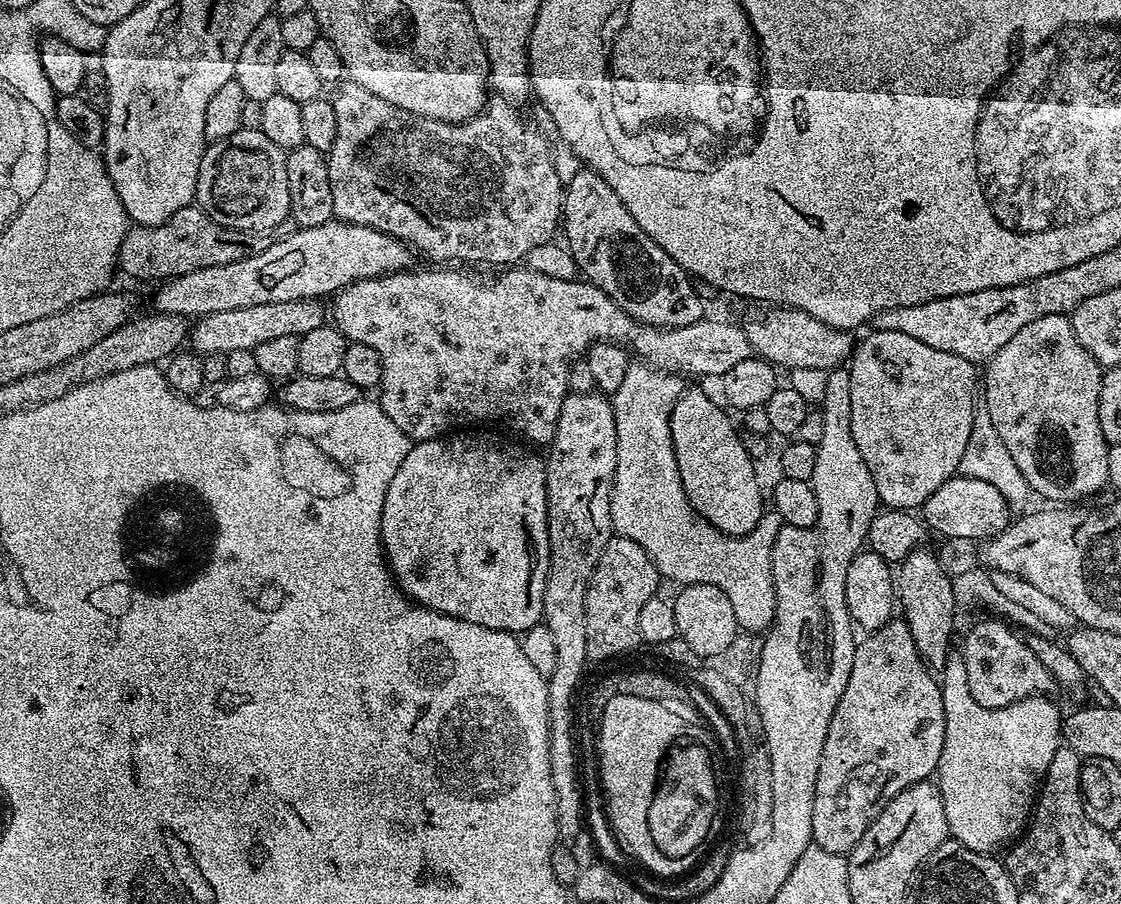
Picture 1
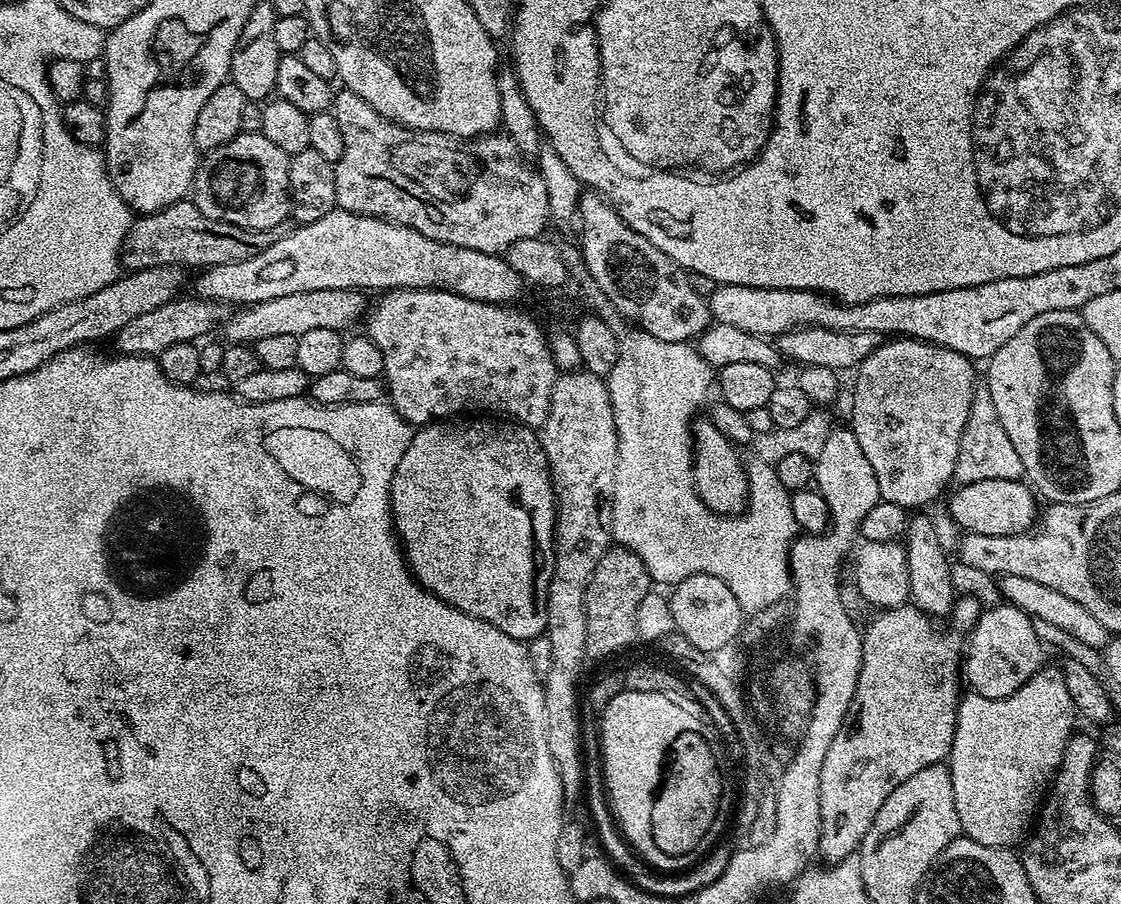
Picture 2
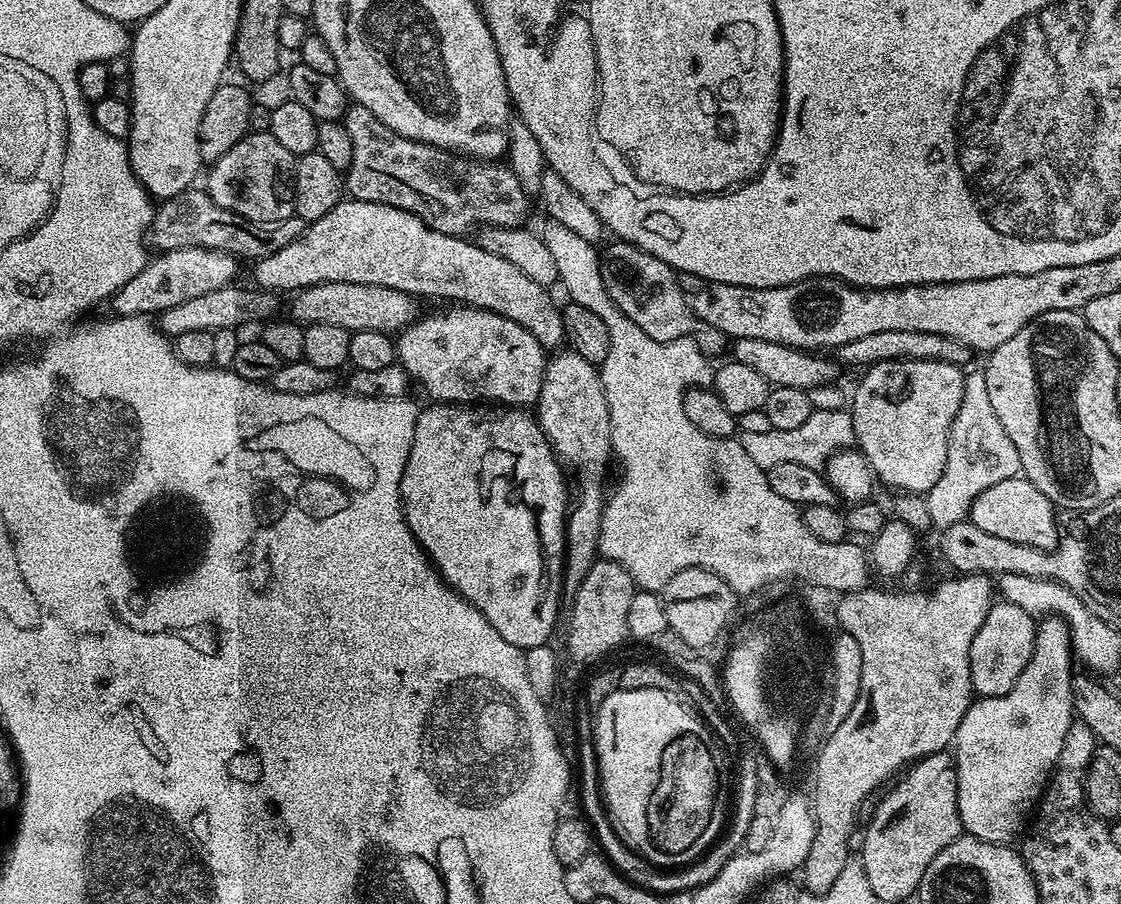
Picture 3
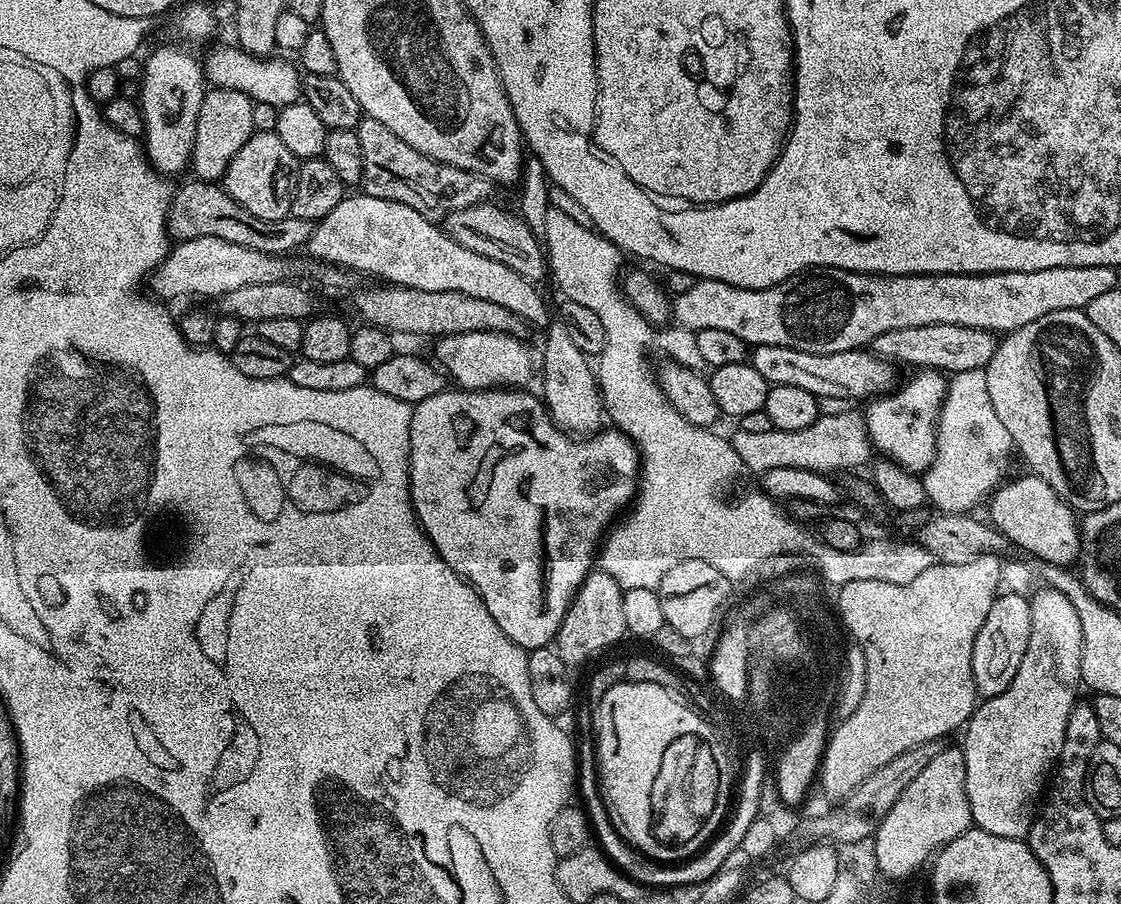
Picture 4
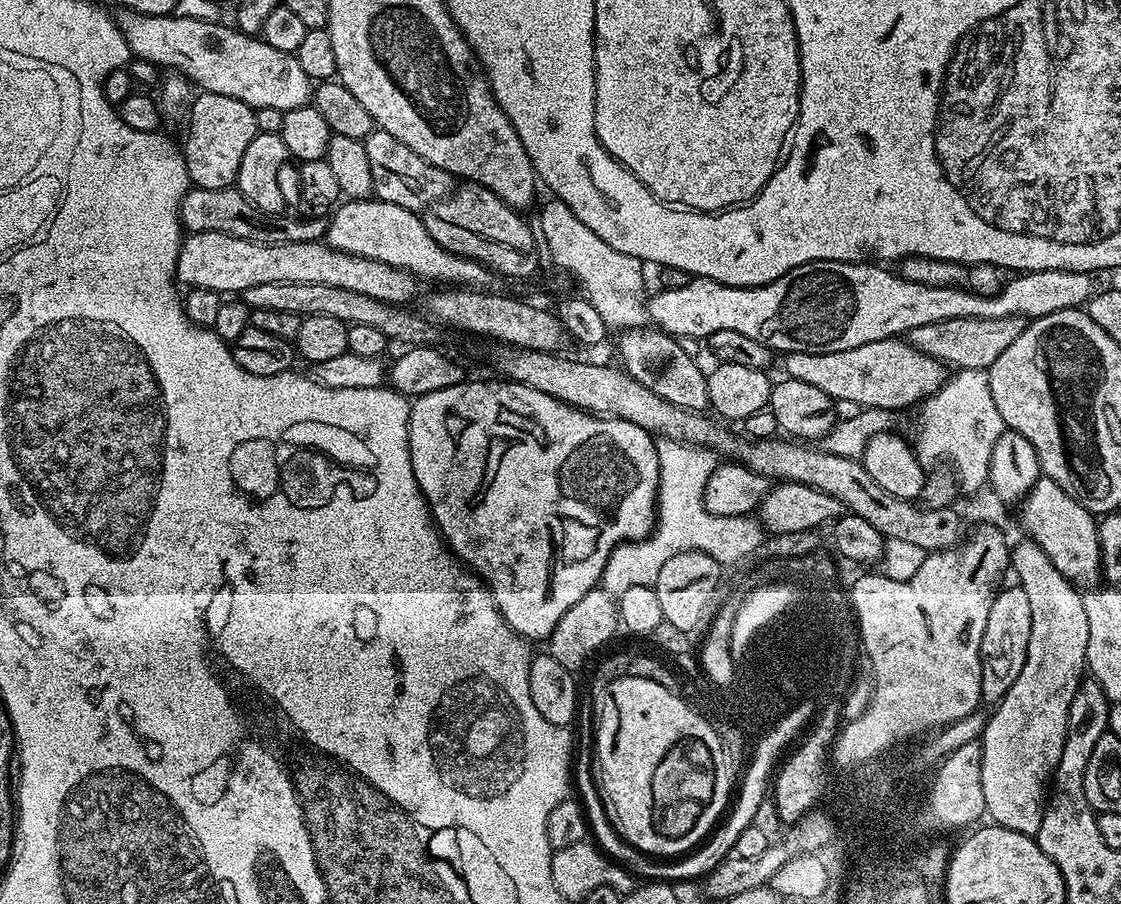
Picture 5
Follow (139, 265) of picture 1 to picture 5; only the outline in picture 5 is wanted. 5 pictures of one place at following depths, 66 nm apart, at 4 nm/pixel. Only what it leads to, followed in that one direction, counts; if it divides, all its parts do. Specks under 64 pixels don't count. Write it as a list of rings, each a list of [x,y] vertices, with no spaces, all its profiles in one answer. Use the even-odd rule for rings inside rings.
[[[235,186],[222,190],[189,187],[182,205],[182,224],[189,233],[217,232],[218,234],[230,234],[234,238],[253,240],[259,244],[293,244],[307,240],[319,241],[327,233],[327,219],[295,220],[294,217],[288,215],[258,210]]]

